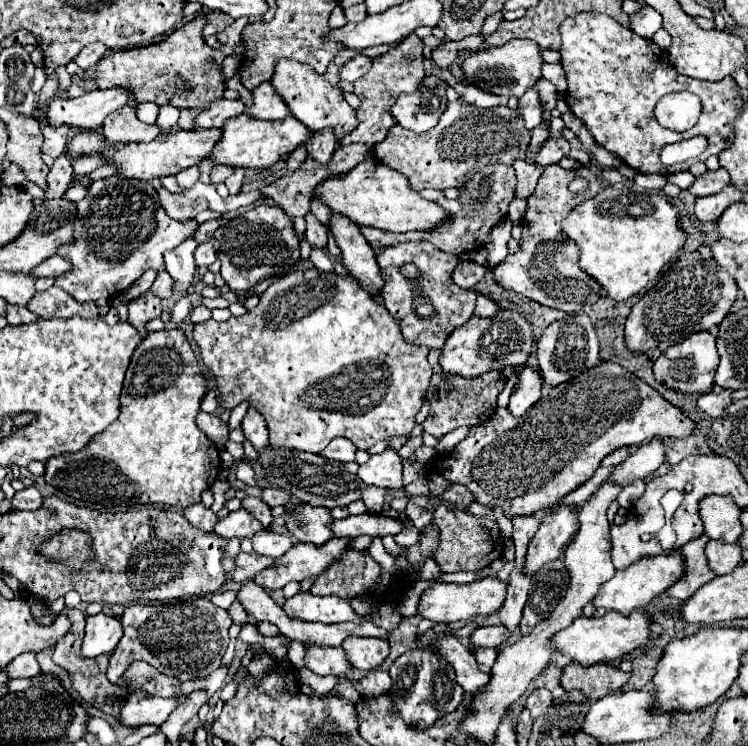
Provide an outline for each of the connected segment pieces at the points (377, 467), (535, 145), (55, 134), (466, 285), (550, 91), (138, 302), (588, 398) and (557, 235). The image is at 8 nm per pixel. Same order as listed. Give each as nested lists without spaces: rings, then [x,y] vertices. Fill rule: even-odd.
[[[385,449],[383,453],[371,455],[367,463],[363,463],[357,471],[365,485],[379,485],[389,489],[401,489],[401,457],[393,449]]]
[[[539,125],[539,127],[535,127],[535,129],[531,131],[531,145],[529,145],[529,161],[531,161],[531,163],[535,161],[535,155],[539,153],[543,141],[545,141],[549,135],[551,135],[551,133],[547,131],[545,125]]]
[[[65,125],[65,129],[53,129],[53,127],[44,126],[42,130],[46,130],[46,139],[42,144],[42,153],[57,159],[59,155],[65,153],[69,127]]]
[[[459,259],[455,271],[453,271],[453,281],[463,287],[463,289],[471,289],[473,285],[477,285],[477,281],[483,279],[483,275],[487,273],[487,269],[479,263],[473,261],[463,261]]]
[[[539,79],[537,85],[535,85],[535,89],[537,89],[539,95],[541,95],[541,105],[543,105],[547,111],[551,111],[551,109],[555,107],[555,103],[557,103],[557,89],[555,89],[547,79]]]
[[[151,291],[141,295],[139,299],[129,301],[129,321],[131,321],[131,325],[135,325],[139,329],[141,337],[147,335],[145,323],[159,315],[161,315],[161,299],[157,295],[153,295]]]
[[[605,361],[571,381],[545,389],[543,397],[521,417],[513,417],[507,407],[497,409],[489,421],[473,427],[451,453],[437,455],[437,461],[429,463],[429,469],[447,481],[455,481],[465,485],[469,491],[475,491],[475,501],[485,507],[501,507],[505,517],[511,519],[515,515],[535,515],[537,511],[555,505],[561,497],[591,479],[603,457],[615,447],[641,445],[659,435],[663,439],[681,439],[687,433],[693,433],[693,429],[693,421],[665,401],[653,387],[629,373],[625,367]]]
[[[547,165],[533,195],[527,199],[529,209],[523,219],[523,235],[519,239],[519,251],[513,255],[507,255],[495,269],[493,269],[493,281],[505,289],[511,289],[515,293],[521,293],[527,299],[533,299],[537,303],[559,303],[557,309],[585,309],[587,305],[593,305],[597,301],[597,293],[593,287],[591,277],[579,269],[579,253],[575,253],[575,245],[567,241],[561,233],[561,221],[571,213],[579,201],[585,201],[587,197],[595,197],[595,193],[603,191],[603,183],[587,169],[581,167],[577,171],[561,169],[559,165]],[[583,177],[589,181],[589,187],[585,193],[571,193],[567,185],[575,179]]]

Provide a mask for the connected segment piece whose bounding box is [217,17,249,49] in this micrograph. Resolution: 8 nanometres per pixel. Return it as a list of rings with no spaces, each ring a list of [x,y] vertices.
[[[247,17],[233,21],[227,29],[223,29],[221,33],[217,33],[219,43],[221,43],[223,47],[227,47],[227,49],[233,49],[235,45],[239,45],[239,41],[241,41],[241,31],[243,31],[243,27],[245,27],[247,23],[249,23]]]

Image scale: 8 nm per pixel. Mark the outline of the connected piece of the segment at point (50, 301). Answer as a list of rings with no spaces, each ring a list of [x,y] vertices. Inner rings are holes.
[[[51,287],[43,293],[37,293],[31,303],[27,305],[31,313],[35,313],[39,319],[53,319],[53,317],[99,317],[99,307],[91,303],[79,303],[69,293],[65,293],[59,287]]]

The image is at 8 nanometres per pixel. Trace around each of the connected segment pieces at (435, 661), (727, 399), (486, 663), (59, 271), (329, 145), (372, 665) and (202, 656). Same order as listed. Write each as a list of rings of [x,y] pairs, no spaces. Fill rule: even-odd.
[[[431,649],[407,651],[391,665],[389,675],[393,681],[393,685],[389,689],[389,697],[393,699],[393,705],[399,709],[401,719],[409,727],[427,729],[437,723],[439,715],[441,717],[447,715],[451,709],[457,709],[459,703],[463,701],[465,691],[455,681],[455,671],[451,669],[451,665],[447,665],[443,659],[439,659],[437,653],[431,653]],[[433,673],[435,673],[435,681],[433,681]],[[451,701],[457,705],[453,705]]]
[[[727,389],[723,391],[709,391],[709,393],[703,393],[699,399],[697,399],[697,407],[701,411],[705,411],[709,417],[721,417],[721,413],[731,405],[731,393],[727,393]]]
[[[477,647],[477,649],[473,651],[473,655],[475,655],[477,663],[479,663],[479,669],[481,669],[483,673],[489,673],[491,667],[493,667],[493,663],[495,663],[497,651],[495,651],[495,649],[483,649],[483,647]]]
[[[53,255],[53,257],[49,257],[47,261],[39,263],[39,265],[31,271],[31,275],[33,275],[33,277],[59,277],[59,275],[63,275],[67,269],[69,269],[69,261],[63,261],[59,255]]]
[[[323,129],[313,135],[313,139],[305,145],[307,153],[315,157],[319,163],[327,163],[331,159],[331,153],[335,151],[335,131],[333,129]]]
[[[347,637],[341,645],[347,653],[347,661],[355,669],[373,671],[389,655],[389,643],[375,637]]]
[[[199,597],[199,599],[187,599],[187,601],[175,601],[169,605],[157,605],[157,607],[147,607],[147,605],[131,605],[123,611],[121,615],[123,623],[123,637],[117,645],[117,649],[111,655],[109,661],[109,671],[107,677],[111,683],[117,683],[117,659],[139,659],[147,661],[149,665],[157,667],[165,675],[175,675],[179,681],[189,681],[195,679],[195,675],[211,675],[215,669],[221,665],[221,657],[229,645],[229,627],[231,627],[231,617],[225,609],[215,607],[209,599]]]

